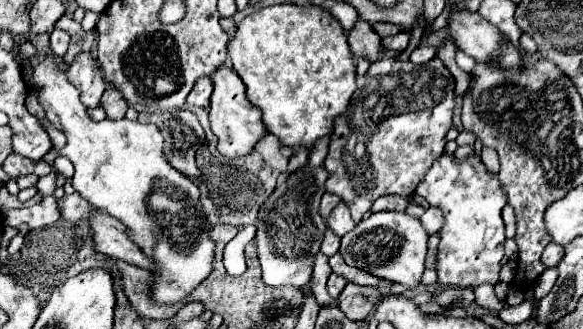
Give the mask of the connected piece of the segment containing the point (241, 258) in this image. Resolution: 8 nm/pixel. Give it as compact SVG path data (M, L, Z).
M244 225L242 231L225 246L223 264L229 275L240 276L246 271L245 247L254 237L256 237L256 227Z

